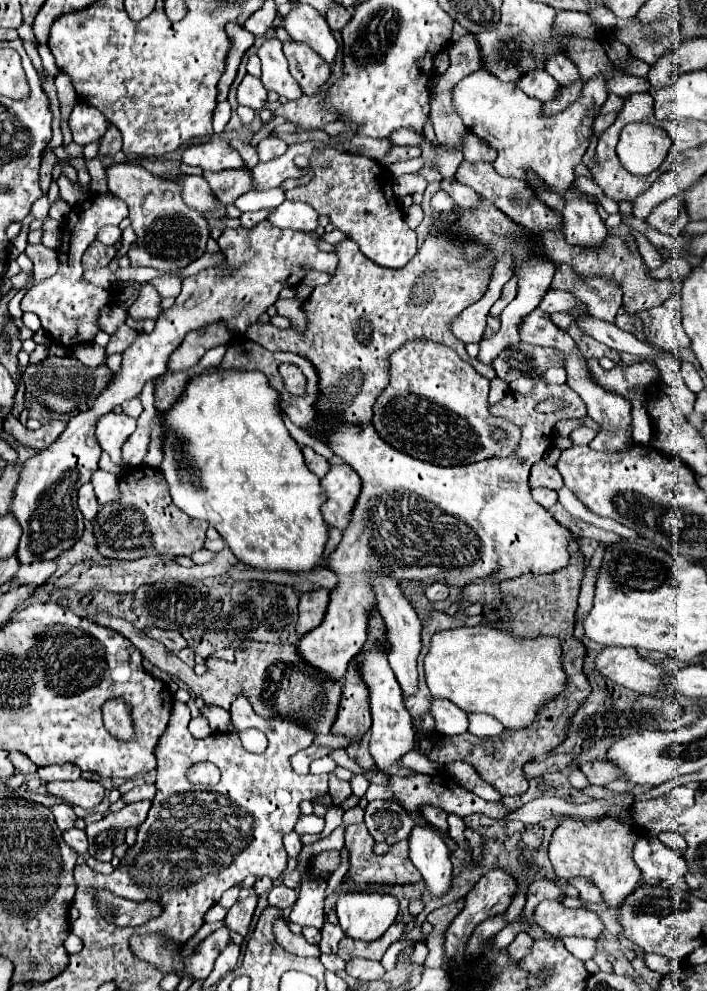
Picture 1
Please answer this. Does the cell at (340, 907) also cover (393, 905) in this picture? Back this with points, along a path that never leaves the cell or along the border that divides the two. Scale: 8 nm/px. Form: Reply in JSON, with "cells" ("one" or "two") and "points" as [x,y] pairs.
{"cells":"one","points":[[366,903]]}

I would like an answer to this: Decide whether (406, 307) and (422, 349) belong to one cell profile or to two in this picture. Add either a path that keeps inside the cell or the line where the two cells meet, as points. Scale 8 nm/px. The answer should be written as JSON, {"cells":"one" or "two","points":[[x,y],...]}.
{"cells":"two","points":[[390,372],[391,354],[399,350],[403,344],[421,338],[432,338],[435,342],[449,346],[461,358]]}

